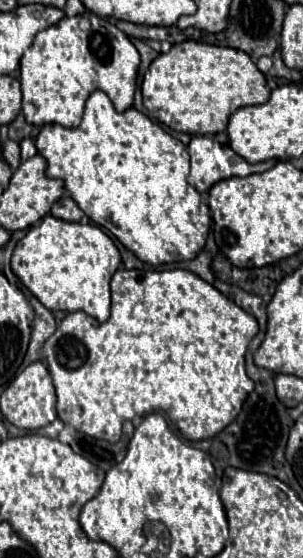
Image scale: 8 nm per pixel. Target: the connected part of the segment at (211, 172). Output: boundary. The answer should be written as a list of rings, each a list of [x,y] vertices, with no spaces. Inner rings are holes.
[[[192,136],[188,144],[188,154],[190,154],[188,182],[200,194],[206,194],[220,180],[232,176],[248,176],[270,168],[270,162],[260,164],[246,162],[230,146],[222,146],[208,136]]]

